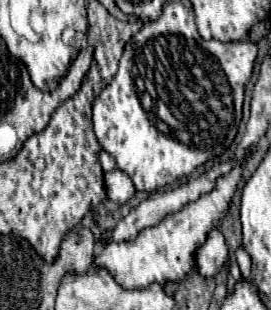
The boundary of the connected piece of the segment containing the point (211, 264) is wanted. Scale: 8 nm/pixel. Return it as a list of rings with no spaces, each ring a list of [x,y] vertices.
[[[213,227],[207,233],[205,243],[195,251],[197,273],[203,279],[213,279],[219,273],[219,269],[227,263],[227,259],[229,259],[229,249],[225,237],[217,227]]]

